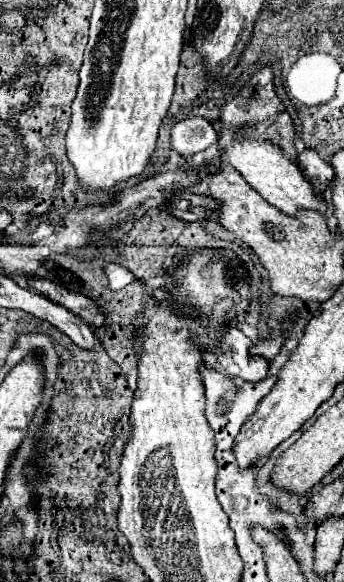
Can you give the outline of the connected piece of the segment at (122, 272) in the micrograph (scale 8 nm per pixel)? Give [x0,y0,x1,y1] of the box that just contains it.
[106,263,134,291]

